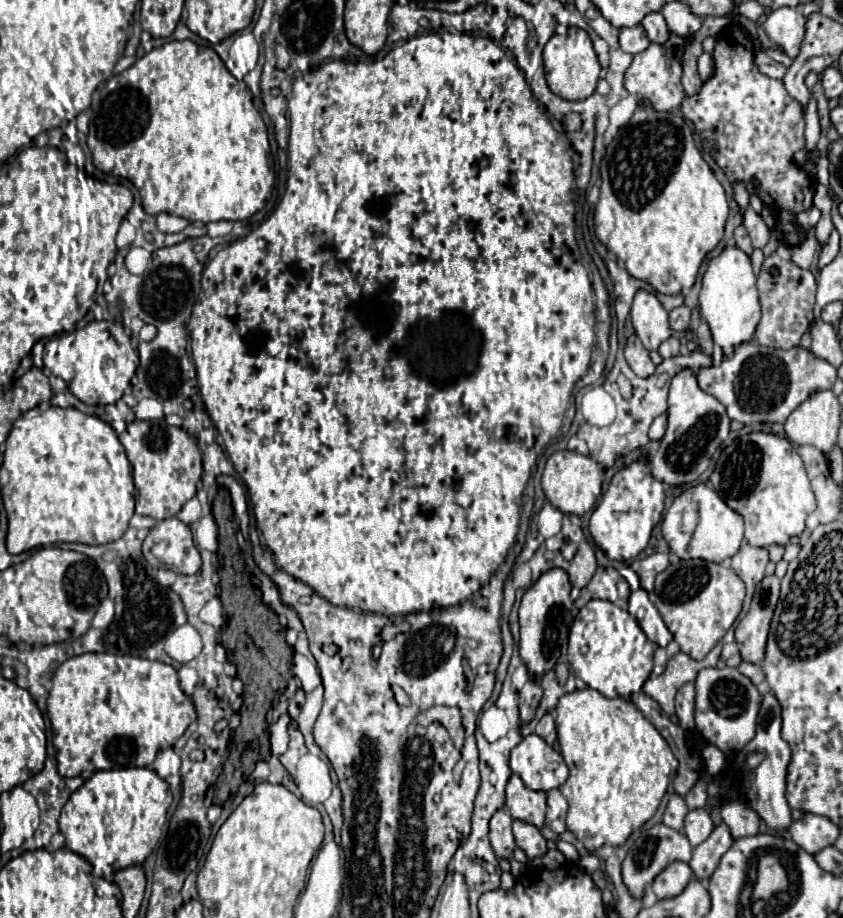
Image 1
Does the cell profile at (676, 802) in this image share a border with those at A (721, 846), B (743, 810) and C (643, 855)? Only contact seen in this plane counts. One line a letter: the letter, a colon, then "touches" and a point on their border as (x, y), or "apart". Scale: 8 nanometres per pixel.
A: apart
B: apart
C: touches (671, 827)

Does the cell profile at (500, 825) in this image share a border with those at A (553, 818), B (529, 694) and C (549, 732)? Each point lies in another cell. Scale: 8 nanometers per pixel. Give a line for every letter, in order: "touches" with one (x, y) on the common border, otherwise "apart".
A: apart
B: apart
C: apart

